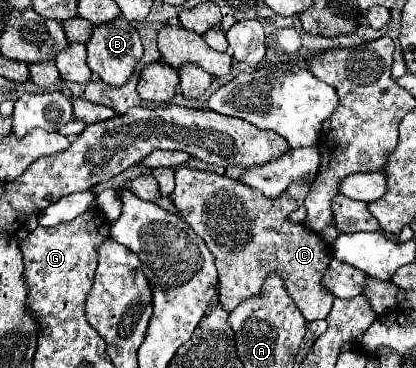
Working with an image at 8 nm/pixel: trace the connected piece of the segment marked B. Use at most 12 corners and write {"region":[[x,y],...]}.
{"region":[[125,17],[93,27],[87,65],[121,87],[143,47]]}

